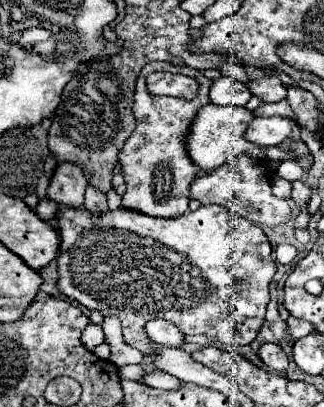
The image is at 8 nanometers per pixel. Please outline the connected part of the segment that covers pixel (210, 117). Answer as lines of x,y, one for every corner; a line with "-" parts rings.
207,104
205,108
201,108
201,112
197,112
197,116
189,128
189,136
185,138
187,152
189,152
189,158
193,160
193,164
197,164
203,172
213,172
227,160
231,160
243,152
251,154
251,156
267,158
267,160
279,160
279,162
287,160
289,152
285,152
283,148
279,148
279,146
261,148
243,138
245,128
251,120
253,120
253,112
249,112
245,108
229,108
229,106
215,106
215,104

